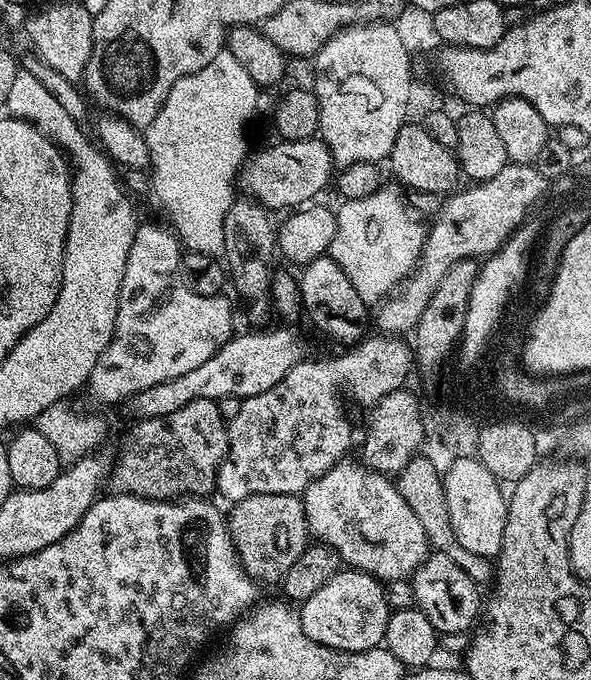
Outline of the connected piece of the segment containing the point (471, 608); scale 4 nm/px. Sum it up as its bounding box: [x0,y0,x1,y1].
[410,551,482,633]

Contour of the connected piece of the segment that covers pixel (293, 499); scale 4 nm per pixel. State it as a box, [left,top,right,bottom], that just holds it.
[226,494,310,582]

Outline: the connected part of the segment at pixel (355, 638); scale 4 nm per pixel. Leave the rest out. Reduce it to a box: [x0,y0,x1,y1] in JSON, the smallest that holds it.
[298,570,390,652]

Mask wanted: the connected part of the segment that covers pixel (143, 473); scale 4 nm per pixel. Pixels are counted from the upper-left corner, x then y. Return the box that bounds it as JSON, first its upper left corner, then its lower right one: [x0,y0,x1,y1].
[110,398,229,500]

